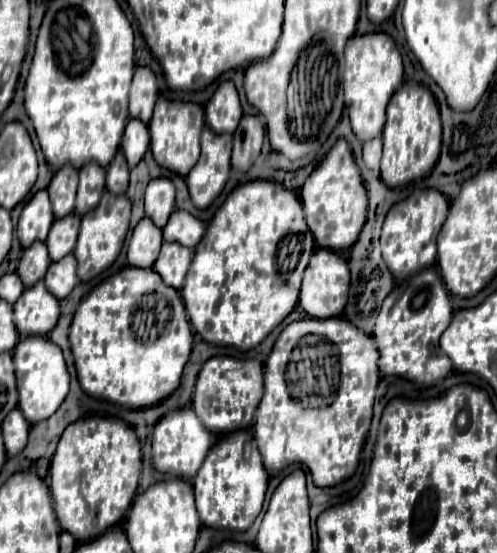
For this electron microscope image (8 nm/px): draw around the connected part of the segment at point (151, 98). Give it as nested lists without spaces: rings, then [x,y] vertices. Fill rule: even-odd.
[[[137,67],[129,95],[131,119],[139,119],[147,125],[151,121],[155,101],[157,101],[157,83],[153,71],[149,67]]]

